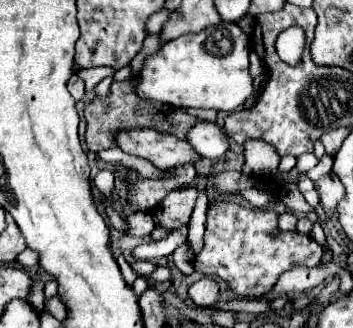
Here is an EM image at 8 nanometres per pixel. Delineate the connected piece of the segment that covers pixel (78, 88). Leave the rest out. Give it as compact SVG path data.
M72 75L68 81L68 91L74 97L74 101L80 101L84 97L84 81L78 75Z

